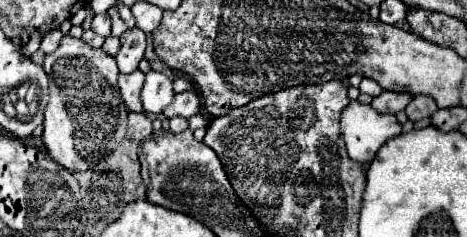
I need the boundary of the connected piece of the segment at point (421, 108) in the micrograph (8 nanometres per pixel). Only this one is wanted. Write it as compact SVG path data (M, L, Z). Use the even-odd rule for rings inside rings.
M415 95L411 99L411 103L405 107L405 113L407 113L407 117L411 121L419 121L423 117L431 117L435 113L435 109L437 109L437 105L435 105L435 101L431 97Z

